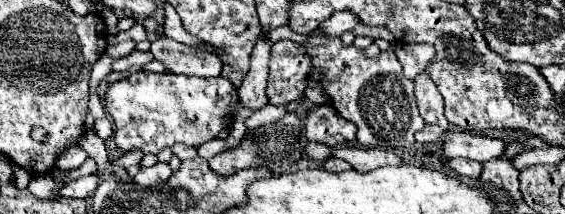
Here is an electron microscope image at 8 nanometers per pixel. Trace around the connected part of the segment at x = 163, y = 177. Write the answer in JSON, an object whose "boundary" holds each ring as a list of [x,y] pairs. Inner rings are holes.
{"boundary":[[[159,162],[153,168],[141,168],[141,172],[133,180],[135,180],[135,184],[139,184],[143,188],[157,188],[157,186],[161,186],[161,184],[165,184],[169,180],[171,172],[173,170],[169,168],[169,164]]]}

